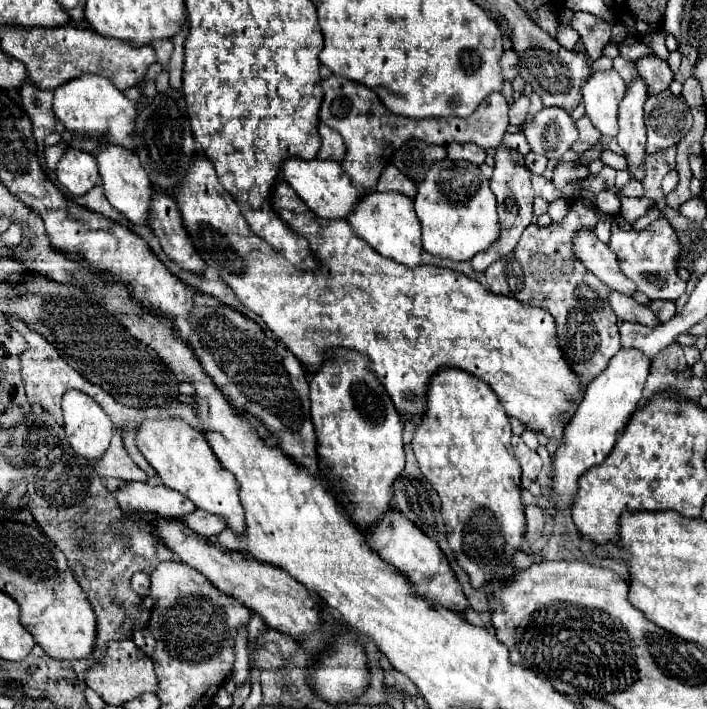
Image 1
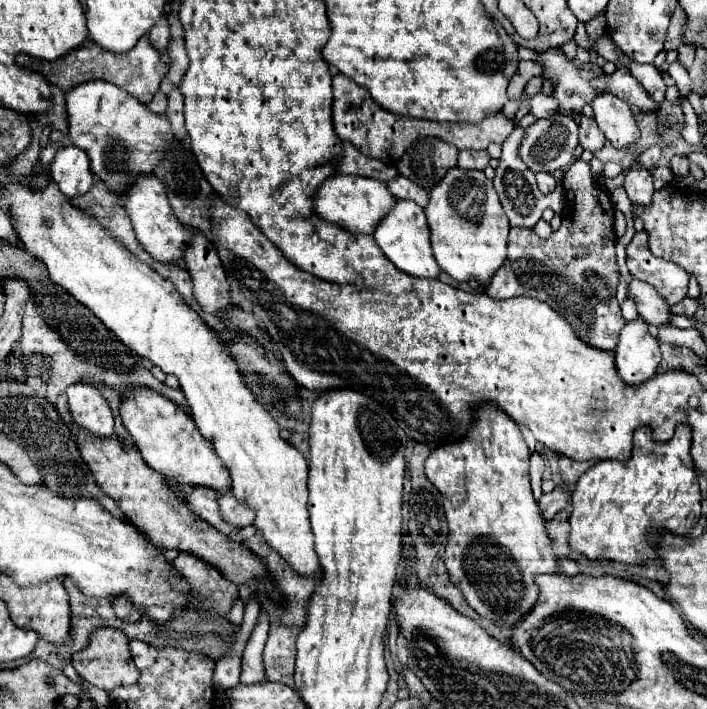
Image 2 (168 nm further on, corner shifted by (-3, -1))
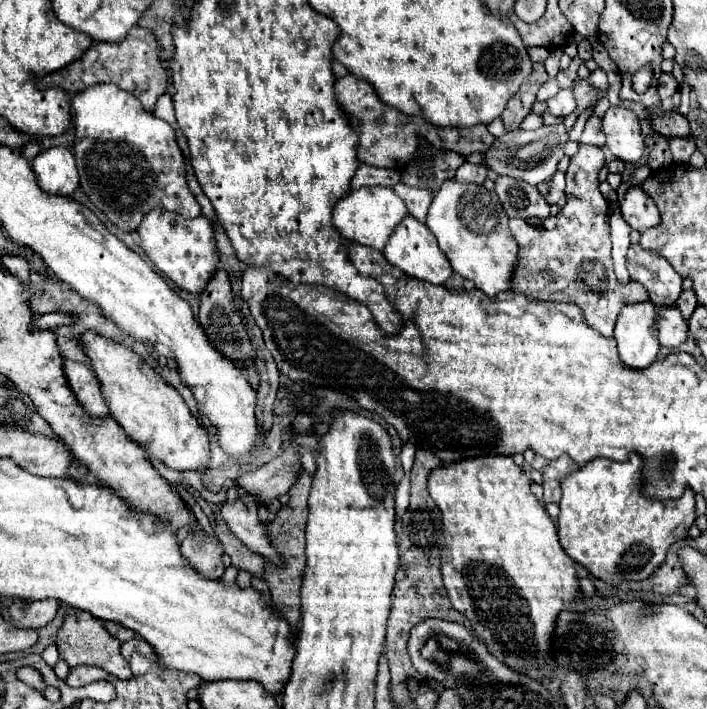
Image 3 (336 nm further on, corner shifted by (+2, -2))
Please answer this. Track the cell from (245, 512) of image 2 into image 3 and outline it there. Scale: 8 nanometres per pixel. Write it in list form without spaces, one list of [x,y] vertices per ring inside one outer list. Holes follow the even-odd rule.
[[[287,452],[253,472],[237,476],[235,486],[245,490],[259,506],[263,506],[289,492],[289,488],[295,482],[297,468],[301,468],[299,456]]]

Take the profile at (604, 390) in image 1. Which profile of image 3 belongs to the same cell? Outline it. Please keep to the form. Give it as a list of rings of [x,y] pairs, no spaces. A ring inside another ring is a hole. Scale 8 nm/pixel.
[[[651,302],[623,308],[615,324],[619,358],[629,368],[647,368],[657,360],[659,340],[655,336],[655,310]]]

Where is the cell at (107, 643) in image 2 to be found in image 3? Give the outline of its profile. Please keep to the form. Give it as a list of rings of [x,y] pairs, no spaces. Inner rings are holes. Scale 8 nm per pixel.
[[[67,610],[67,618],[63,622],[63,628],[57,634],[57,648],[59,648],[59,658],[65,660],[71,668],[75,666],[97,666],[113,674],[115,678],[129,678],[131,670],[125,658],[119,652],[121,642],[113,638],[101,620],[95,620],[89,612],[83,610]]]

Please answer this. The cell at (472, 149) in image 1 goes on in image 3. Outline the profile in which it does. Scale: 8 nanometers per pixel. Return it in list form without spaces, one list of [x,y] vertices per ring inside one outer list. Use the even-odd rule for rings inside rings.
[[[463,162],[459,168],[457,168],[457,174],[455,174],[457,180],[463,180],[463,182],[475,182],[475,184],[481,184],[485,178],[487,178],[487,168],[483,164],[471,164],[471,162]]]

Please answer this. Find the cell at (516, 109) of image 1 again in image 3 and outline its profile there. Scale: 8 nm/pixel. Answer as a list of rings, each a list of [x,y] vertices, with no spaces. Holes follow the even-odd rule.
[[[561,90],[553,98],[547,100],[547,112],[551,112],[557,118],[565,118],[575,110],[575,98],[571,96],[571,90]]]

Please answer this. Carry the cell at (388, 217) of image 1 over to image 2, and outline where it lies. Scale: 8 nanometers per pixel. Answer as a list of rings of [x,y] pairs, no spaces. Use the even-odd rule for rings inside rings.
[[[398,199],[392,213],[374,231],[374,239],[380,245],[380,249],[384,251],[384,255],[400,271],[404,271],[412,277],[430,277],[430,279],[436,279],[440,275],[440,265],[436,263],[432,249],[430,249],[430,235],[428,235],[428,223],[426,223],[424,209],[420,209],[416,203]]]

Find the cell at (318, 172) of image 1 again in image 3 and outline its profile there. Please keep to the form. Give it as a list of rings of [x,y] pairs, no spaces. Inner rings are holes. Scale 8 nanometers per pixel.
[[[363,186],[359,190],[347,192],[343,198],[337,200],[337,204],[333,208],[333,226],[347,240],[383,250],[383,244],[387,242],[387,236],[391,236],[391,232],[395,230],[395,226],[399,224],[399,220],[403,216],[407,216],[407,208],[405,208],[403,200],[391,188]]]

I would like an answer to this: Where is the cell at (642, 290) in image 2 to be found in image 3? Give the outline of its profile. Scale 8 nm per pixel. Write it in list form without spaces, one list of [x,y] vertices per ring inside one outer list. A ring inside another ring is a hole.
[[[655,304],[655,312],[657,312],[657,334],[659,334],[659,342],[661,346],[669,346],[675,348],[681,342],[687,340],[687,320],[681,316],[681,312],[675,306],[657,306]]]

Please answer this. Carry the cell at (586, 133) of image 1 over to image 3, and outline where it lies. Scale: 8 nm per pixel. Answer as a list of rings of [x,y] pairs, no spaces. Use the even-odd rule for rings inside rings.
[[[591,116],[585,124],[585,132],[579,140],[581,144],[593,144],[593,146],[603,146],[603,130],[601,130],[601,120],[597,116]]]

